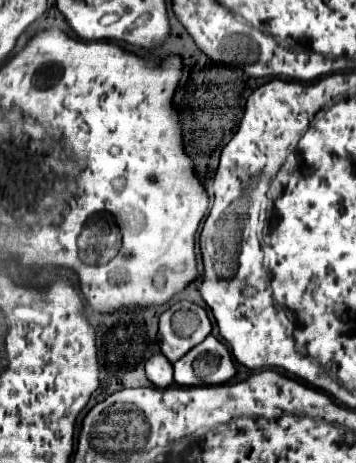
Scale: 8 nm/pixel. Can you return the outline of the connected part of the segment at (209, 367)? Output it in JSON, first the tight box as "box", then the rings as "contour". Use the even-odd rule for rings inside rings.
{"box":[175,336,233,386],"contour":[[[207,336],[197,344],[187,356],[179,358],[175,364],[175,382],[179,386],[209,386],[223,384],[233,374],[233,360],[223,342],[215,336]]]}

